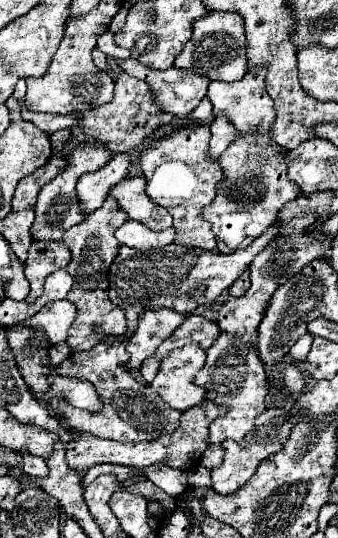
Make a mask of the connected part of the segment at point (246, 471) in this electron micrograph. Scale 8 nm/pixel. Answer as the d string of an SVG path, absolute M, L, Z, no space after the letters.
M265 410L263 414L257 416L253 430L241 442L225 440L223 442L223 450L225 450L223 464L221 464L221 468L211 470L213 490L225 496L225 494L233 494L237 488L241 488L253 476L253 472L257 470L257 466L263 458L267 458L267 456L271 456L271 454L275 454L283 448L283 444L287 442L291 430L293 430L293 426L269 426L269 410Z

